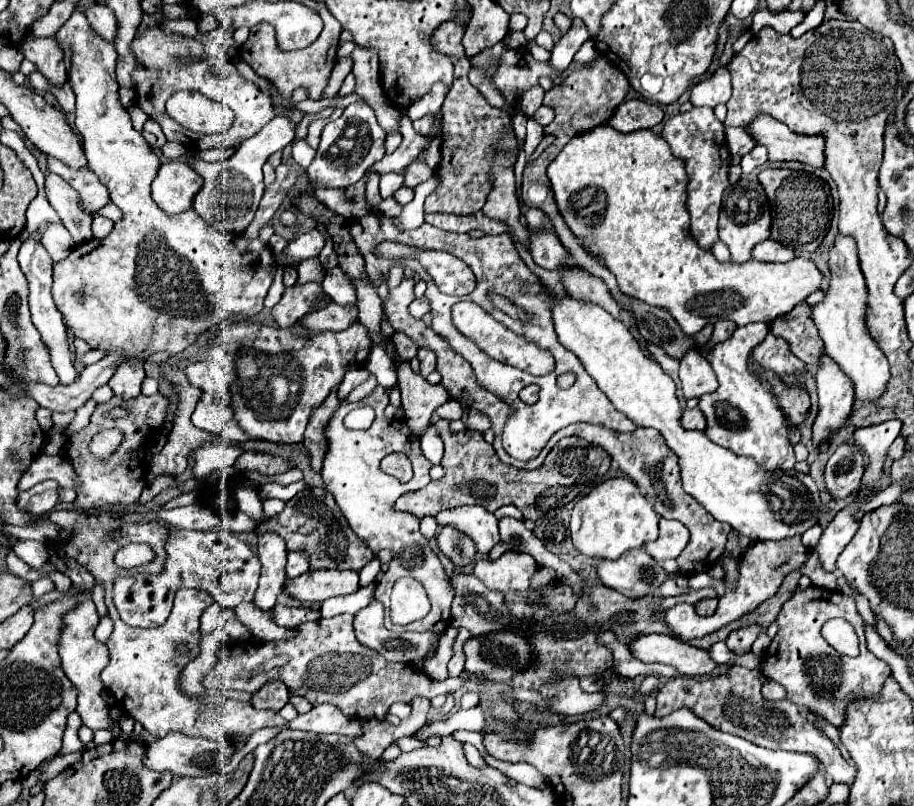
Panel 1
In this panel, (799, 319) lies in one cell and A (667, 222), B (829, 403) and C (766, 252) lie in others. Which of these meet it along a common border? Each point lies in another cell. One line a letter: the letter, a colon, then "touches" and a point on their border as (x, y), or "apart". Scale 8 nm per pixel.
A: touches (787, 311)
B: touches (820, 362)
C: apart

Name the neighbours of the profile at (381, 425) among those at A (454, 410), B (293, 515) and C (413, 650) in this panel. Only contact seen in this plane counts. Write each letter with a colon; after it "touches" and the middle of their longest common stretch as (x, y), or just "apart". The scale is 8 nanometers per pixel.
A: apart
B: touches (347, 521)
C: touches (399, 632)

